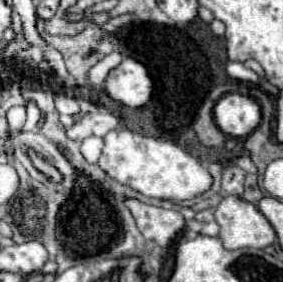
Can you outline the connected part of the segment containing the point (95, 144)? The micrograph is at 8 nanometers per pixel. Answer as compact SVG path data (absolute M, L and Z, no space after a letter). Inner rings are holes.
M87 137L87 139L81 143L81 153L85 155L85 159L87 159L89 163L97 163L103 145L105 145L105 139L103 139L103 137Z

